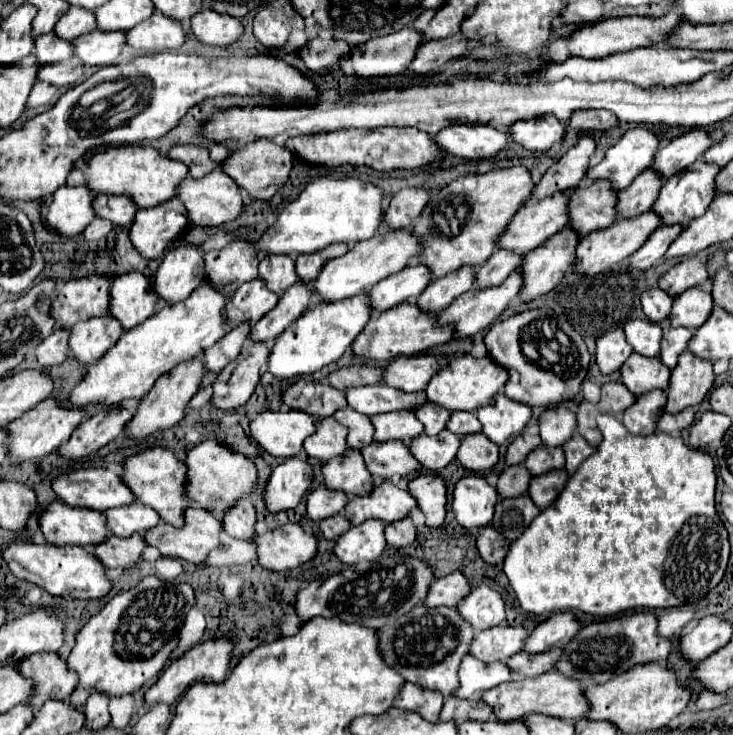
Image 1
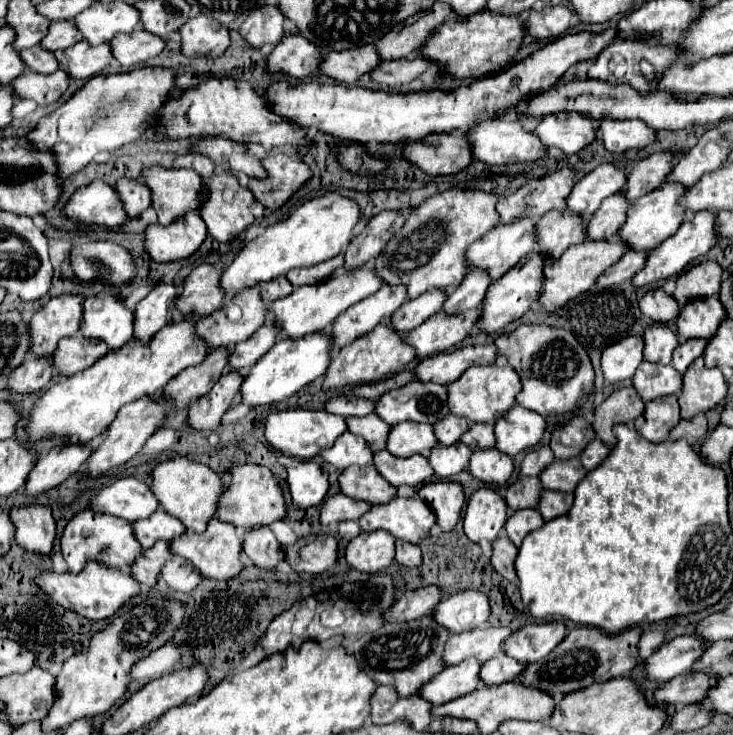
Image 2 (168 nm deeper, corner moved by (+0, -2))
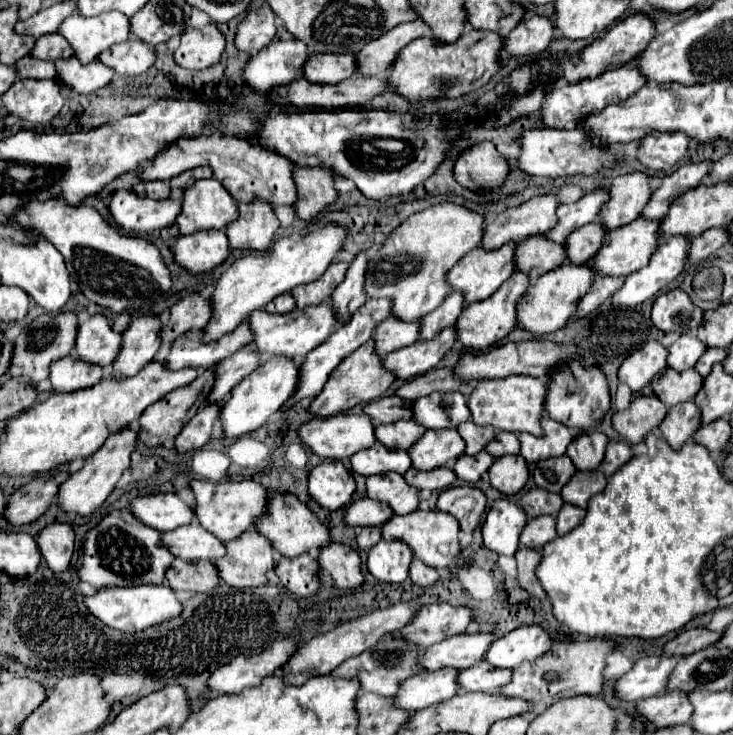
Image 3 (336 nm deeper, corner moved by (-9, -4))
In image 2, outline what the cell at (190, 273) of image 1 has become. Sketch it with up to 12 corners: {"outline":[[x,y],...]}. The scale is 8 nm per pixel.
{"outline":[[155,284],[137,304],[141,344],[173,322],[175,284]]}

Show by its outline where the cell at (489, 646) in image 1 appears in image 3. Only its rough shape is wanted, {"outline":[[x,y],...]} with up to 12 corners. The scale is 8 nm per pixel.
{"outline":[[494,634],[446,638],[420,654],[420,668],[470,668]]}

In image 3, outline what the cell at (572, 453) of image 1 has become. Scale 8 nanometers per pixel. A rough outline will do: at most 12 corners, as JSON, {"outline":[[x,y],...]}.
{"outline":[[610,442],[600,470],[610,478],[630,458],[628,442]]}

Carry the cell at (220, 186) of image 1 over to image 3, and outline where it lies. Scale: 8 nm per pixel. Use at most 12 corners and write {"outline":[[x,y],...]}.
{"outline":[[240,202],[230,248],[266,250],[280,222],[266,202]]}

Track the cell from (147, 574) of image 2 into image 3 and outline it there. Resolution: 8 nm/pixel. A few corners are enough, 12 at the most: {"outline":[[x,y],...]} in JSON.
{"outline":[[182,562],[166,570],[174,592],[208,592],[218,586],[212,562]]}

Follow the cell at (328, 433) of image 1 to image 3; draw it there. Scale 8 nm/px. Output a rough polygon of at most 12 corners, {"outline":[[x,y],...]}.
{"outline":[[376,442],[350,458],[362,476],[404,474],[410,468],[406,450]]}

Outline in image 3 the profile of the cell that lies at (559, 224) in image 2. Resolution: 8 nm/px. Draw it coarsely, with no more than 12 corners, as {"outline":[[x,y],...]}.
{"outline":[[534,234],[516,248],[516,268],[538,278],[566,260],[562,244]]}

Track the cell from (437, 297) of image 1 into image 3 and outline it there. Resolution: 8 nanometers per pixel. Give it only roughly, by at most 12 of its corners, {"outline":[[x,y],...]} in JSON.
{"outline":[[386,318],[374,334],[378,354],[418,340],[418,322]]}

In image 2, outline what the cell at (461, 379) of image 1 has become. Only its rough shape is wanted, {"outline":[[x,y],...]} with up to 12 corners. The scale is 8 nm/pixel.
{"outline":[[473,366],[449,388],[469,422],[501,418],[521,392],[511,366]]}

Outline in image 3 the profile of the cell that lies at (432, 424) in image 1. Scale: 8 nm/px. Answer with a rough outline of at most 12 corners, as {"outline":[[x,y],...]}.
{"outline":[[474,422],[458,426],[464,454],[480,452],[494,438],[494,428]]}

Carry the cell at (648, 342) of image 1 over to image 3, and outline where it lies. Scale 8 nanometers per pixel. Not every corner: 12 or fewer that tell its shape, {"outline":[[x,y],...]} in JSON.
{"outline":[[682,334],[668,348],[668,366],[682,372],[706,350]]}

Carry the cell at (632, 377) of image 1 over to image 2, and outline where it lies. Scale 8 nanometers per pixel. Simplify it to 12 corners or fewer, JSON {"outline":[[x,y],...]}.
{"outline":[[641,362],[633,386],[645,402],[681,392],[673,366]]}

